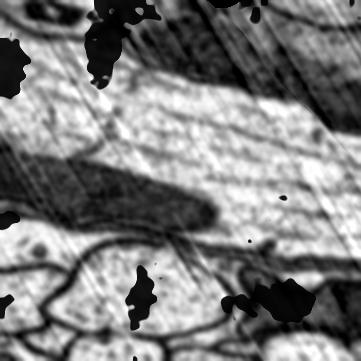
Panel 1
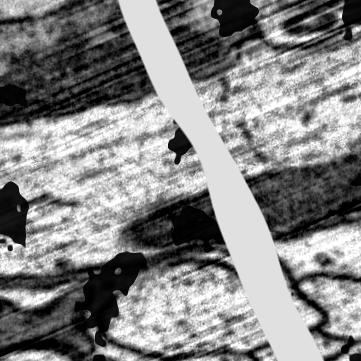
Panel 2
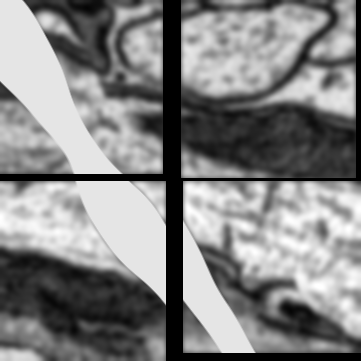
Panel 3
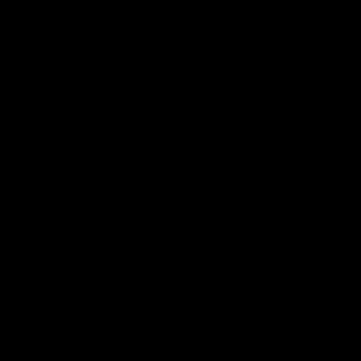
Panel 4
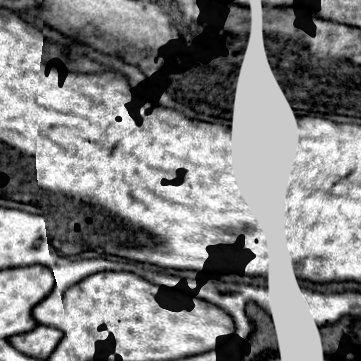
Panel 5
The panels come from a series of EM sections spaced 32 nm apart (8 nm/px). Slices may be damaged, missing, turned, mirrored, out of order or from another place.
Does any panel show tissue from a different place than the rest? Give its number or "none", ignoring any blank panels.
none

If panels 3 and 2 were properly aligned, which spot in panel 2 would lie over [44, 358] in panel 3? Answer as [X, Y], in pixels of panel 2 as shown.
[58, 5]

